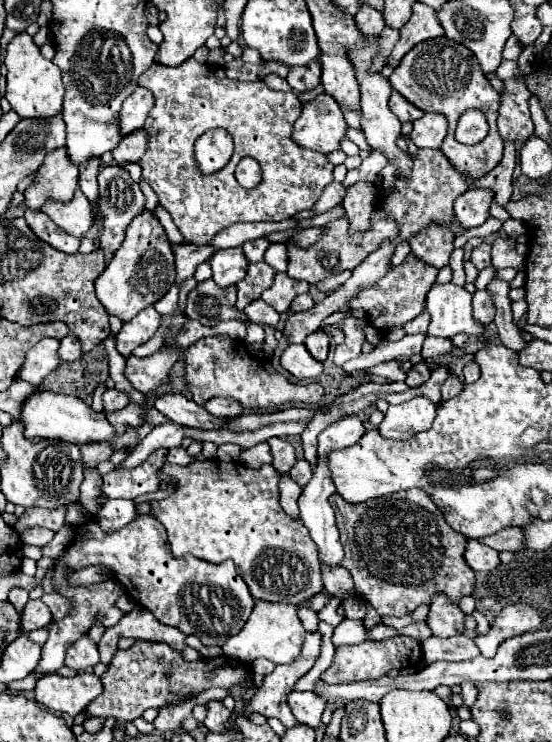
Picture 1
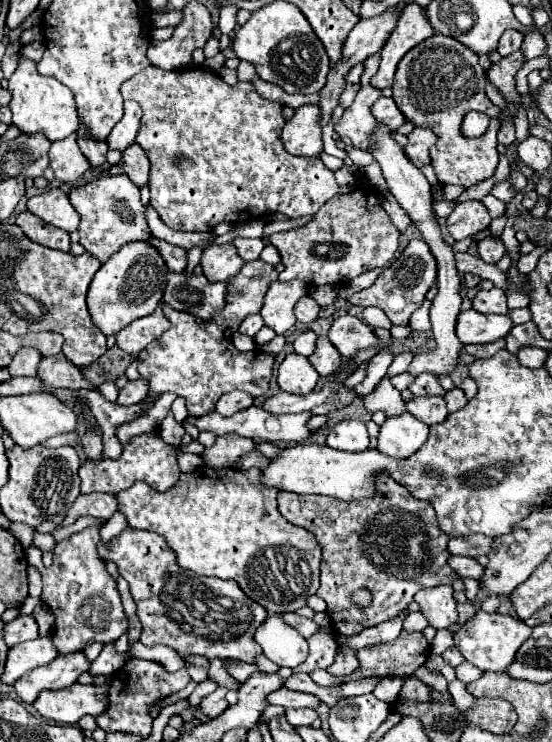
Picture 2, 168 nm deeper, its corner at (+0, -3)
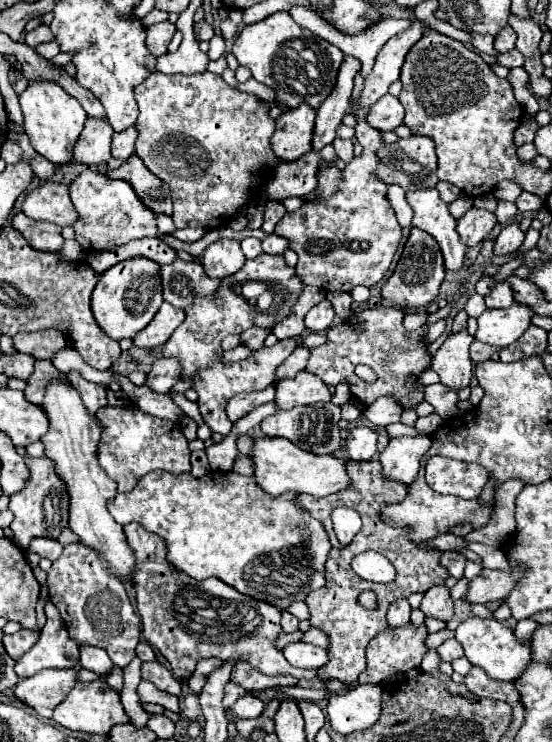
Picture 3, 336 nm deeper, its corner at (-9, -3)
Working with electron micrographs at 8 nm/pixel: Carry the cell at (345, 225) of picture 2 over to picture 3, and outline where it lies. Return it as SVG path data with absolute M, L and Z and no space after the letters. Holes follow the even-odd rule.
M366 110L356 114L356 140L364 146L364 152L346 164L336 194L326 200L304 202L296 212L286 212L274 230L274 234L284 236L298 254L296 274L302 282L324 292L350 292L358 284L368 288L378 284L386 276L402 238L402 228L388 202L388 188L372 174L378 166L376 150L384 146L384 142L380 130L366 126L366 114Z

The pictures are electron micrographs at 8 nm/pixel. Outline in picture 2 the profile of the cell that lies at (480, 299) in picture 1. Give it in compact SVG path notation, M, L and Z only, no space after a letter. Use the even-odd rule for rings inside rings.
M499 288L491 290L479 290L473 298L473 310L481 314L507 314L505 294Z

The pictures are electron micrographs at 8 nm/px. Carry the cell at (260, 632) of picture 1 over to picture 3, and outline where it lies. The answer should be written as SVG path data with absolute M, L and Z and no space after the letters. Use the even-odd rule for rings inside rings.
M294 642L294 644L288 644L284 648L284 658L294 668L310 670L310 668L322 668L328 662L328 652L318 648L318 646L312 646L312 644Z

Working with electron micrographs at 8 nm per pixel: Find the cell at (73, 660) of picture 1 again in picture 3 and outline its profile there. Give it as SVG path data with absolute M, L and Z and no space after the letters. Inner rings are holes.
M44 670L42 674L34 674L34 678L18 682L14 696L50 720L54 708L72 690L74 674L74 670Z

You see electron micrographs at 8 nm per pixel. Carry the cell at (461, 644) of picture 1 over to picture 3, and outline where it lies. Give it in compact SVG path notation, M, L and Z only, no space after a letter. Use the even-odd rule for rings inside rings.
M450 638L450 640L446 640L444 644L440 644L440 646L436 648L436 652L438 652L440 660L448 660L448 662L452 662L452 660L456 660L456 658L460 658L460 656L464 654L462 644L460 644L456 638Z

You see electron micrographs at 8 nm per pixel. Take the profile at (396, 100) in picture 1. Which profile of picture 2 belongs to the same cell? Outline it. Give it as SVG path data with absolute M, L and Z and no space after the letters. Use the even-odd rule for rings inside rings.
M381 96L375 104L373 104L373 116L379 120L379 122L385 122L389 128L397 130L399 126L403 126L407 122L407 118L403 116L403 112L397 108L395 100L393 98L385 98Z

